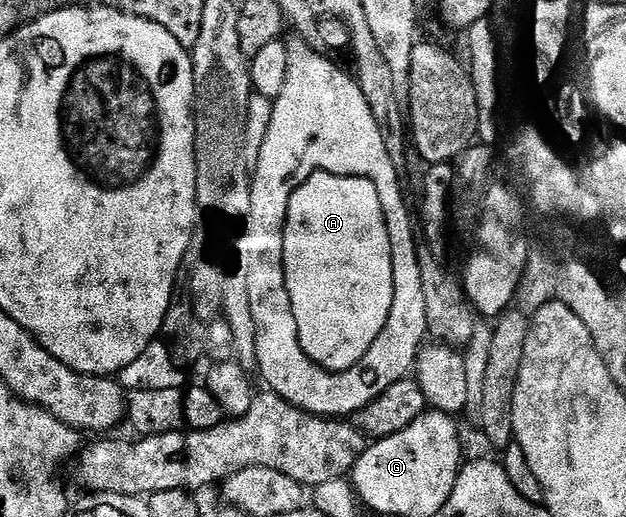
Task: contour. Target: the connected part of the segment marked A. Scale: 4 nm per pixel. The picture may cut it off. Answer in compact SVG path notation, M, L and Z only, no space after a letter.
M317 167L316 170L310 171L307 182L294 186L289 192L288 202L285 203L284 222L281 222L280 229L275 231L280 234L281 285L286 297L289 298L289 315L292 315L297 348L301 352L301 357L305 358L313 369L320 370L322 374L327 374L330 378L344 377L365 362L370 350L377 345L378 338L385 334L386 326L389 326L393 315L393 303L397 299L396 267L393 267L393 238L390 233L389 219L386 218L384 202L381 202L380 193L377 191L377 181L368 175L348 176L334 170L326 170L325 167Z

